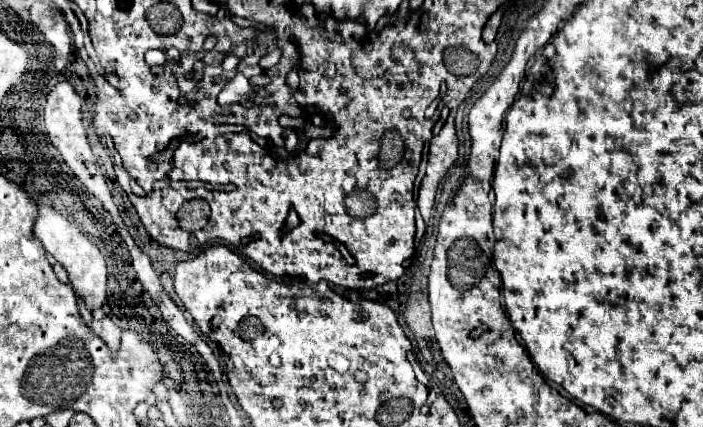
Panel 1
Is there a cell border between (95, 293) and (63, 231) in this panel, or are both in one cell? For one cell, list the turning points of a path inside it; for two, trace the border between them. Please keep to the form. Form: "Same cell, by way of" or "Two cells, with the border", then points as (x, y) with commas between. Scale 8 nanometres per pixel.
Same cell, by way of (79, 264)

